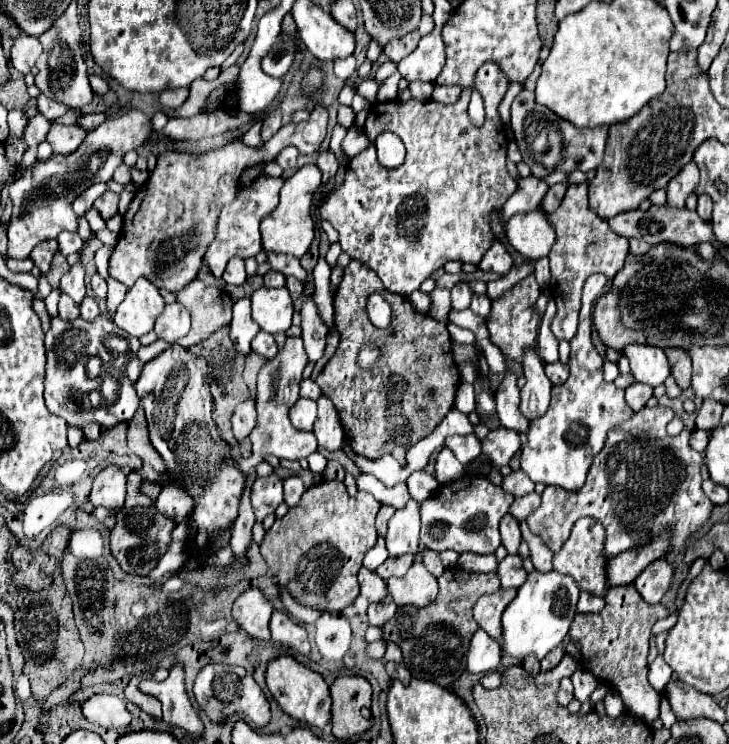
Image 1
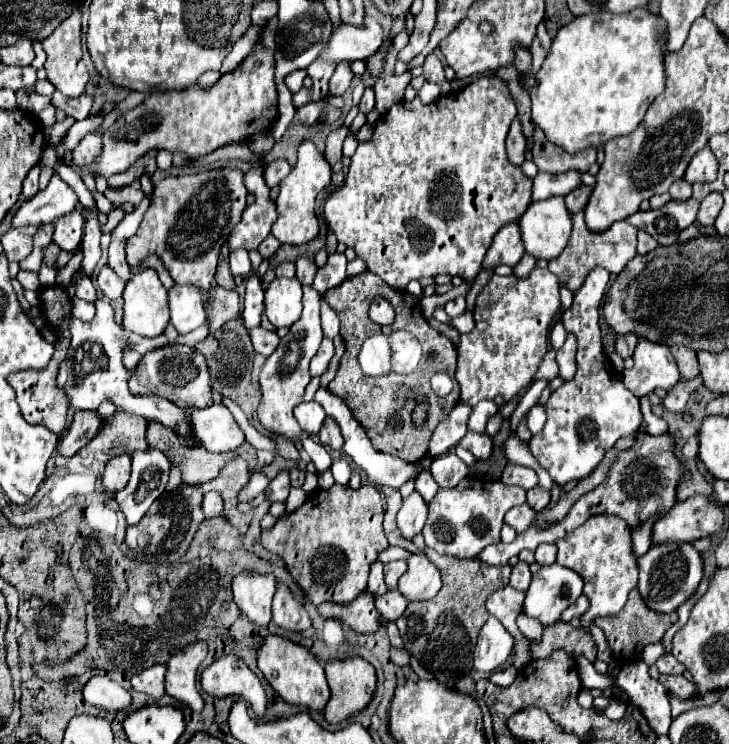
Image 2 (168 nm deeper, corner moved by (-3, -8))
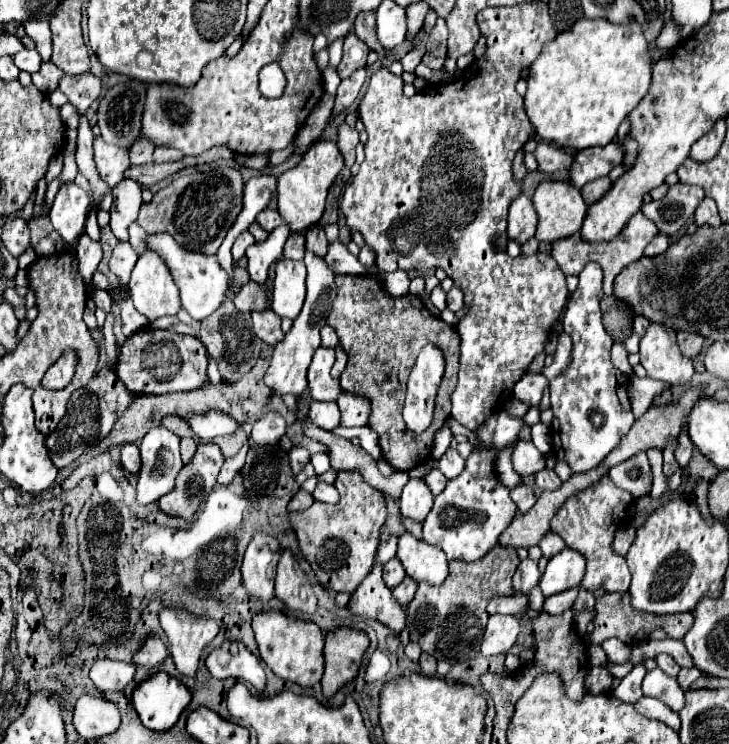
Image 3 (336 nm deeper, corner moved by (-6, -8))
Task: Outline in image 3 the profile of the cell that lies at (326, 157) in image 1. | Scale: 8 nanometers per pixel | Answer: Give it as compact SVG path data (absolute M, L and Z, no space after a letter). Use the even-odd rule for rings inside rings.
M341 123L337 127L337 147L345 159L345 165L351 167L355 163L355 145L359 143L359 133L355 127L349 127L347 123Z

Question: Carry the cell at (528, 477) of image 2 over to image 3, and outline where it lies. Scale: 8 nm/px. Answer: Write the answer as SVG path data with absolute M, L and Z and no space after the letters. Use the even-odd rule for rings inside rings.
M517 441L515 453L513 453L513 469L521 477L535 475L537 471L545 469L545 459L531 441Z

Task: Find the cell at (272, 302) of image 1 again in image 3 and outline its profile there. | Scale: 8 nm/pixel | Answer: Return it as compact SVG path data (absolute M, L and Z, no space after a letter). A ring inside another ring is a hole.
M279 259L273 281L271 307L281 319L297 319L305 299L305 265L303 261Z

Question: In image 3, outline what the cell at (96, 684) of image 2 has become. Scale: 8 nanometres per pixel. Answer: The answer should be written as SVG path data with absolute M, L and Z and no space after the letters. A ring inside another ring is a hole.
M99 659L91 667L91 681L97 689L103 693L113 693L113 691L123 691L135 675L135 665L131 663L119 663L119 661L109 661L109 659Z

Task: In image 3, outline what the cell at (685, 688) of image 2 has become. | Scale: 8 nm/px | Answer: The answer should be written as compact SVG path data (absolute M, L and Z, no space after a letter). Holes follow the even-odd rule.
M657 655L655 661L657 661L657 667L659 667L661 671L665 671L665 675L669 675L669 677L677 677L677 673L679 673L679 665L677 665L673 659L669 659L669 655Z

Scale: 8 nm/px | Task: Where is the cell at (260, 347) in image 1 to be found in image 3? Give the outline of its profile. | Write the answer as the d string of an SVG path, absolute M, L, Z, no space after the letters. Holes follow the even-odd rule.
M273 311L253 313L253 331L267 347L275 347L285 337L281 331L281 319L277 319Z

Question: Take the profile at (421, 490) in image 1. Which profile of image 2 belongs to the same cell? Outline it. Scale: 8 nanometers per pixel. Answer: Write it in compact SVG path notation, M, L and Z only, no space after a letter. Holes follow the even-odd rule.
M422 471L422 473L418 475L418 479L416 479L416 491L424 497L426 503L432 501L432 497L436 495L438 489L440 489L440 487L438 487L438 483L432 479L430 471Z

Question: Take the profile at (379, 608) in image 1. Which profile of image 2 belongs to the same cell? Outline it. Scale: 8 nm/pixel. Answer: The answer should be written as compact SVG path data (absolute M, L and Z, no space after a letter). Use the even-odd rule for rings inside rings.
M386 591L384 595L376 597L376 607L386 621L396 621L408 607L408 599L402 597L400 591Z

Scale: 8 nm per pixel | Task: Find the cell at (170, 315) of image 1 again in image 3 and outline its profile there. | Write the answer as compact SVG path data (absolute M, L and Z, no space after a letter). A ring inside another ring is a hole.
M157 233L157 235L147 235L145 239L147 239L149 249L157 251L157 255L161 255L165 265L169 267L173 281L179 287L181 305L187 309L187 313L195 321L203 321L205 317L209 317L213 311L217 311L221 307L221 303L225 299L225 291L227 291L227 275L219 267L217 257L205 257L201 253L191 253L191 251L183 249L181 245L177 245L171 235Z

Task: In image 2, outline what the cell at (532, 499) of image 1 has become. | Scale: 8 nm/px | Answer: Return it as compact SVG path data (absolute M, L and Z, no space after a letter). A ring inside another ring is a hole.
M536 485L528 491L528 505L534 509L534 511L542 511L546 505L550 503L550 491Z

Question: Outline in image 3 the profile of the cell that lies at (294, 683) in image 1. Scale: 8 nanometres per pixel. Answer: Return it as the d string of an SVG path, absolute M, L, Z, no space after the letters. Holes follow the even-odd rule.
M279 611L257 613L253 617L255 641L259 645L259 655L263 663L283 681L297 683L301 687L313 687L323 677L323 633L315 623L305 623L289 619Z

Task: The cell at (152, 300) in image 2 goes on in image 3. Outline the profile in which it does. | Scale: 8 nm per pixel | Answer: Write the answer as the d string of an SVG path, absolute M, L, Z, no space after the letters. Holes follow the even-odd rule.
M145 251L139 257L129 287L135 309L149 321L165 315L177 315L181 309L179 291L171 273L155 251Z

